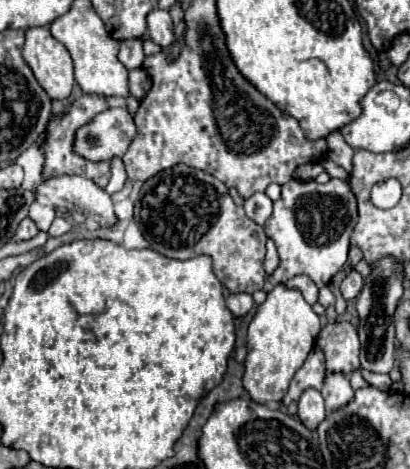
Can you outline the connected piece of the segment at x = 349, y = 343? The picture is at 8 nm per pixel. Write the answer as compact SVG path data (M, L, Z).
M348 321L328 323L316 341L326 355L326 371L328 373L352 373L358 369L358 333Z

